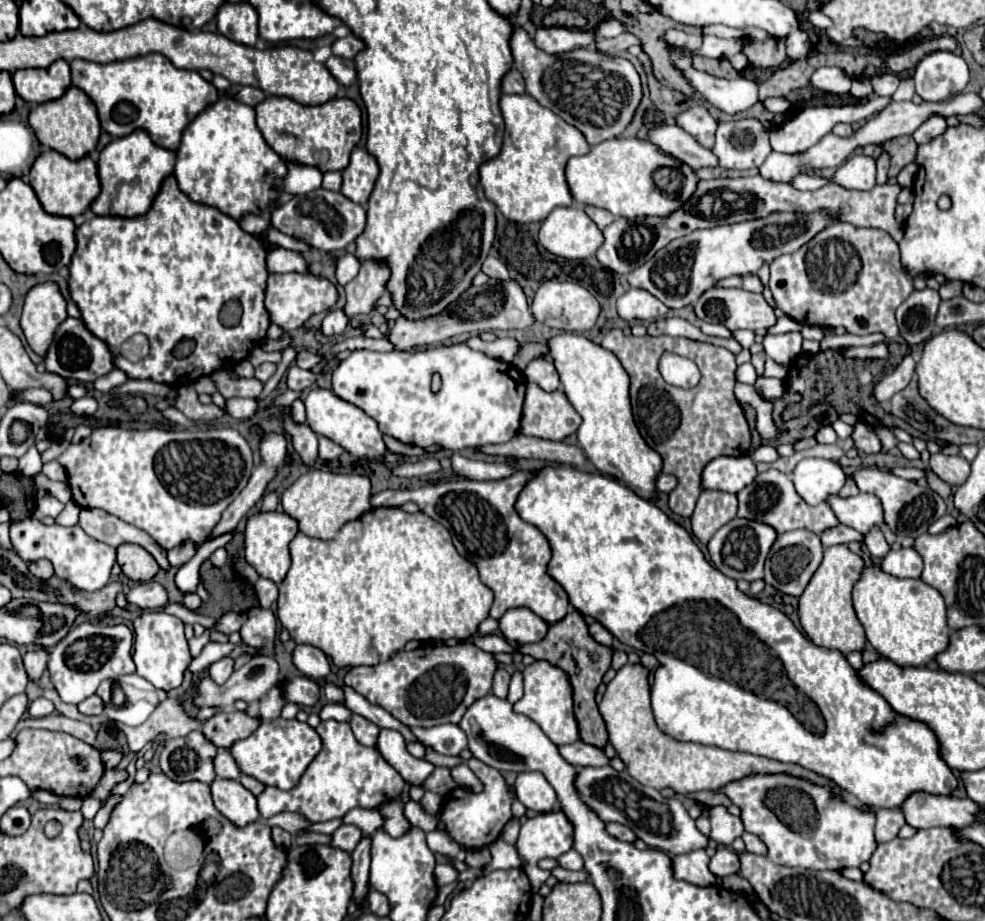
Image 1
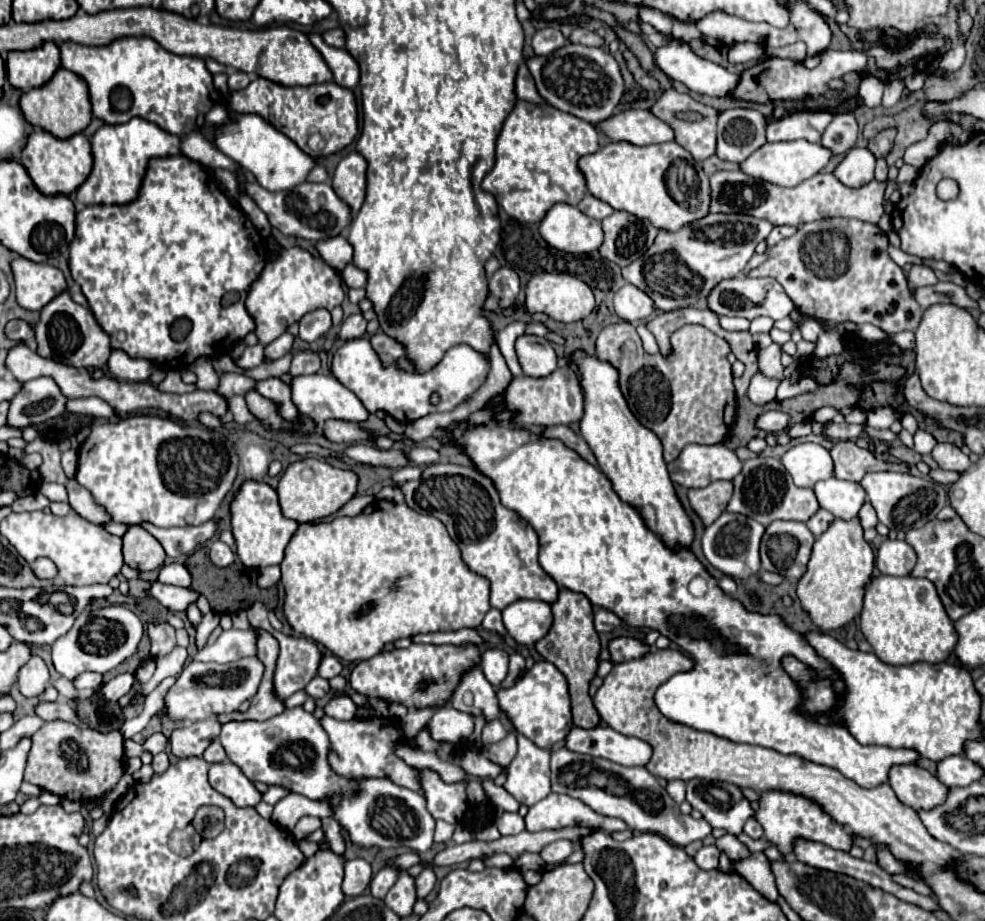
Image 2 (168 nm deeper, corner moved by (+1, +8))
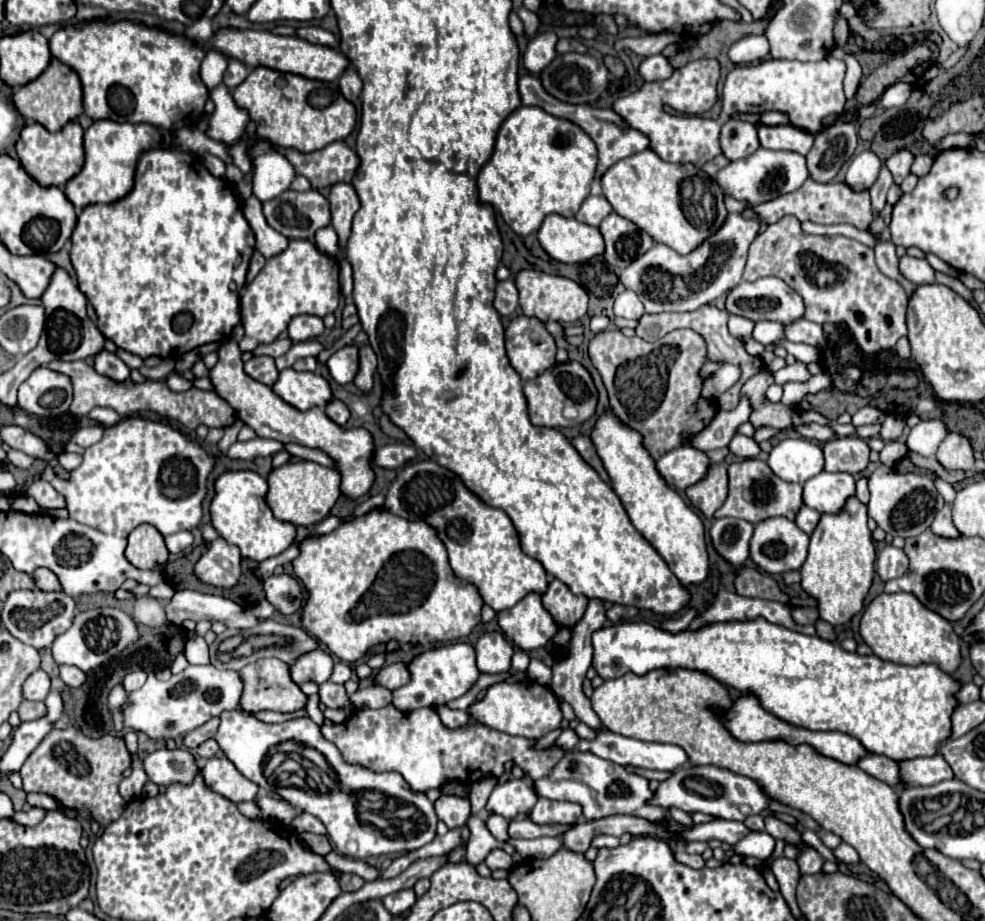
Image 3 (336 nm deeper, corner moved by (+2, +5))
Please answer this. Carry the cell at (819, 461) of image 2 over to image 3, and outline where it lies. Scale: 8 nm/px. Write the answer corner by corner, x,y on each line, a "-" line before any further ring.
786,438
772,448
768,464
782,480
804,484
824,470
824,454
812,440

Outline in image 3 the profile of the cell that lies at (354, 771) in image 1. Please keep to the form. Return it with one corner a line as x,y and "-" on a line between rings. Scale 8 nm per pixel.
392,704
380,710
356,710
342,724
326,722
322,734
338,746
348,764
358,764
372,772
398,772
414,792
442,788
448,780
458,780
464,786
470,786
486,776
502,776
508,760
514,760
516,766
530,774
530,778
538,780
548,776
554,764
564,756
564,750
560,748
532,750
530,746
534,740
510,736
484,724
448,730
434,708
420,708
404,714

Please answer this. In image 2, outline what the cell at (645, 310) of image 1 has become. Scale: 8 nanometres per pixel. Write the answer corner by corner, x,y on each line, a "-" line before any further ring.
627,283
617,291
613,303
615,303
615,313
629,323
639,319
651,319
655,315
653,301
631,283

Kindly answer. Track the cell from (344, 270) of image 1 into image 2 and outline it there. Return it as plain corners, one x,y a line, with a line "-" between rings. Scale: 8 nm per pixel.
343,235
337,237
329,237
319,241
317,245
317,253
337,271
341,271
347,263
351,263
353,259
353,247
349,245
349,241

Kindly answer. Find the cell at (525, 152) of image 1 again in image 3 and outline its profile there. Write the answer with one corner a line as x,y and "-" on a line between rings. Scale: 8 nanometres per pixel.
520,106
500,126
494,154
478,174
480,200
492,204
516,234
526,236
536,232
542,220
552,212
558,212
566,218
578,212
580,204
590,194
590,184
596,176
596,164
598,164
596,144
580,126
576,126
570,120
556,118
538,106

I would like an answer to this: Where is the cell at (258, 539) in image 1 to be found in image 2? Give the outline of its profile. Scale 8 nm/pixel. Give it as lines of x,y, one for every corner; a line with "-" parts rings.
243,481
229,505
231,511
231,529
237,545
237,557
245,567
263,569
267,565
279,565
283,551
291,537
295,535
299,523
283,517
277,493
263,481

